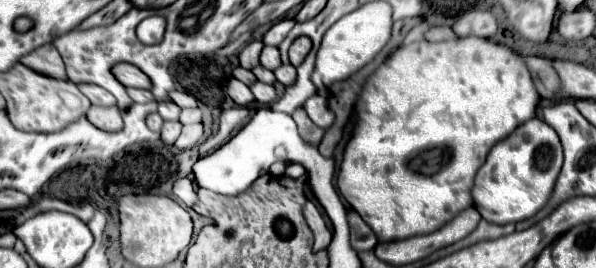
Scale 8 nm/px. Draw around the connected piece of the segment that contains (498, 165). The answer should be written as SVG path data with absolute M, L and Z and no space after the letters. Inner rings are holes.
M532 118L522 128L516 128L506 140L498 142L492 150L486 162L482 164L482 170L478 170L472 196L474 196L474 208L480 212L480 216L486 222L492 224L510 224L520 222L530 216L534 216L550 198L550 192L554 188L554 180L558 178L558 172L562 168L562 144L558 134L540 118Z

